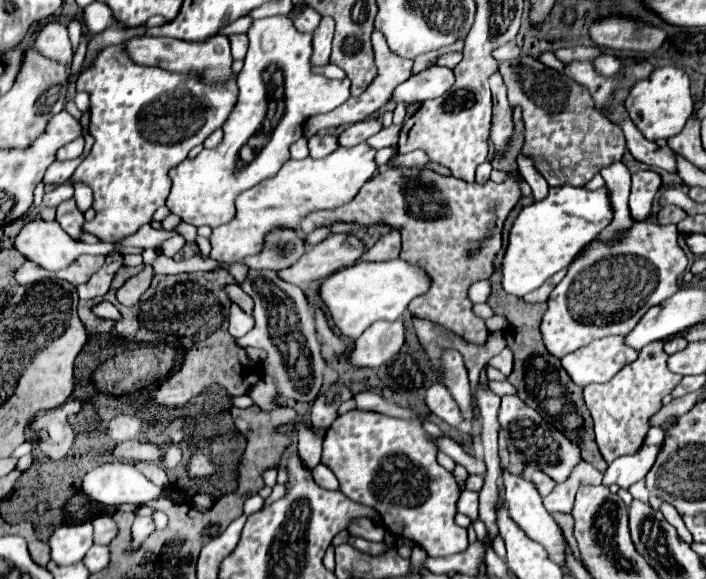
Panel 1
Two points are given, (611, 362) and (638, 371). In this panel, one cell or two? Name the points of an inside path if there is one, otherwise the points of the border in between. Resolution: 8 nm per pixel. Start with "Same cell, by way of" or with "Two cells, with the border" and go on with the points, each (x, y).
Two cells, with the border (583, 388), (592, 383), (606, 383), (620, 369), (633, 363), (638, 358), (639, 352)

